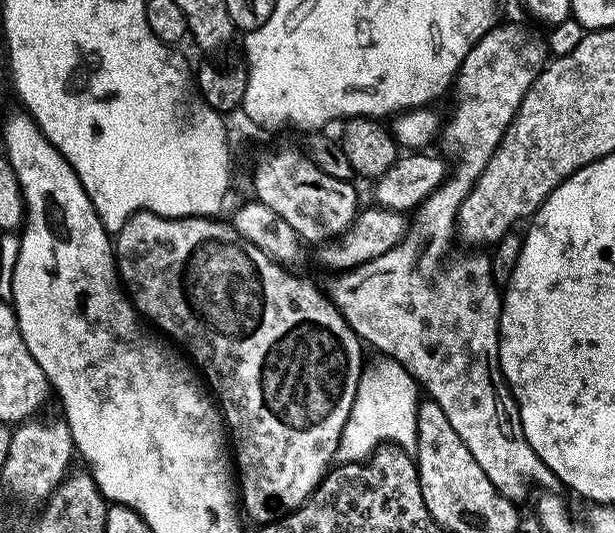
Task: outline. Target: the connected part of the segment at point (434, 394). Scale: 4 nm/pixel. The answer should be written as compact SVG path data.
M508 22L505 24L505 26L503 26L503 24L497 24L493 26L491 30L488 30L486 32L486 36L482 36L482 40L478 40L478 44L474 44L474 48L470 48L470 52L466 56L466 60L462 60L460 71L458 71L454 79L454 91L456 90L456 103L454 103L452 106L452 115L450 115L449 118L446 118L446 121L443 123L442 129L439 131L438 134L438 146L440 142L441 148L445 150L445 152L443 151L443 153L447 155L449 159L451 159L450 157L452 157L453 160L456 161L456 167L453 165L451 167L448 177L445 178L443 184L439 186L438 189L436 189L436 191L432 193L432 195L428 197L425 202L423 202L423 204L416 207L414 211L414 217L416 217L416 219L414 217L411 219L407 234L405 234L404 238L399 242L397 246L395 246L394 248L390 248L390 252L386 252L385 254L383 254L382 256L378 256L377 258L372 258L368 262L363 262L360 266L356 266L352 270L346 270L337 273L335 277L333 277L336 279L334 279L333 282L329 284L329 286L326 286L326 293L328 297L331 298L332 303L334 303L336 307L340 309L340 315L342 315L347 320L353 332L355 332L355 334L360 337L361 343L368 345L369 342L369 344L372 345L374 349L381 350L379 352L381 355L393 358L398 364L402 364L402 368L406 368L406 372L410 372L410 376L414 381L417 382L419 389L423 391L423 393L427 395L427 397L431 399L431 401L436 402L438 404L438 408L442 408L442 412L446 412L446 416L447 418L449 418L450 424L452 425L452 427L454 427L454 432L458 432L458 436L462 436L462 444L466 444L466 448L470 448L470 456L474 456L474 460L478 460L478 468L482 468L482 472L486 472L486 476L490 476L490 484L494 484L494 488L498 488L498 492L502 496L506 496L509 500L511 500L511 502L517 504L523 503L523 498L526 497L528 494L528 486L541 486L539 488L541 491L556 492L561 489L562 484L558 481L558 479L556 479L556 477L554 476L554 472L550 472L550 468L546 468L546 464L538 456L538 452L534 452L534 448L530 448L530 444L528 443L528 441L526 440L526 436L522 432L522 420L520 419L520 413L518 412L518 404L516 403L516 398L513 396L512 390L508 387L508 382L504 378L504 373L502 372L502 368L500 367L500 307L502 305L502 290L501 287L496 283L496 281L494 280L494 276L492 275L491 257L489 257L489 255L484 252L464 252L468 254L462 255L461 258L454 259L453 262L446 263L445 266L444 257L447 256L448 249L450 249L452 246L452 238L454 242L454 235L456 234L456 217L458 216L458 212L460 211L460 205L464 200L466 200L466 196L474 188L474 184L478 180L478 176L482 176L482 172L486 168L486 164L490 164L490 160L495 156L496 149L500 147L500 142L506 136L506 132L510 128L510 124L516 119L516 113L518 112L518 108L522 104L522 100L526 96L526 92L530 92L530 84L534 84L534 80L537 78L537 76L540 75L540 73L543 72L544 67L548 65L549 61L550 53L545 35L543 33L540 35L538 31L531 30L530 27L523 26L523 24L520 22Z

